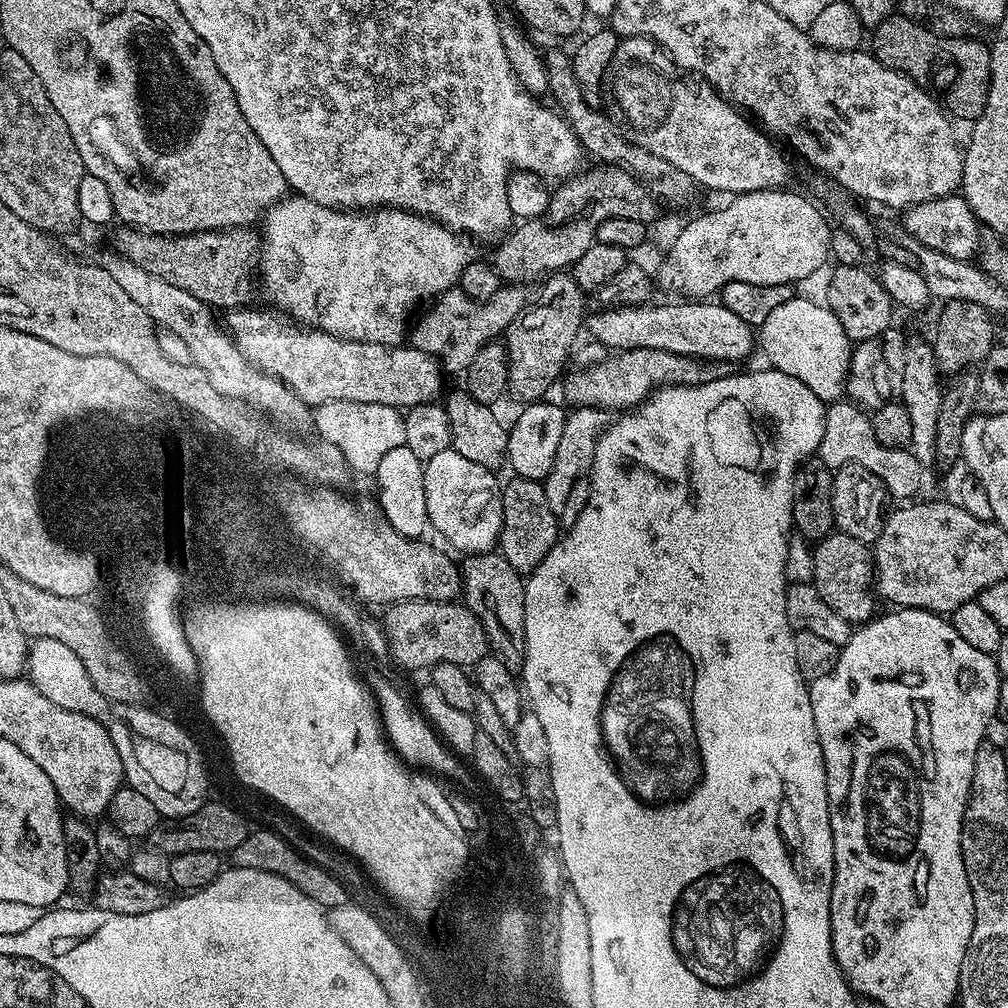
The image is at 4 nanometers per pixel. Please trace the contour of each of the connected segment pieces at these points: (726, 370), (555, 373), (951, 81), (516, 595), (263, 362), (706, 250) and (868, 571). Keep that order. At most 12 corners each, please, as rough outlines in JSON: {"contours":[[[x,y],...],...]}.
{"contours":[[[617,351],[569,371],[577,408],[631,410],[666,384],[733,375],[730,360]],[[551,273],[506,333],[507,395],[535,402],[569,367],[586,293]],[[893,14],[871,55],[975,122],[990,86],[990,48],[939,36]],[[499,551],[462,560],[491,651],[524,667],[525,577]],[[229,311],[250,363],[303,404],[433,403],[441,361]],[[789,190],[690,221],[656,270],[702,300],[730,281],[793,285],[832,228]],[[833,530],[815,541],[822,602],[859,626],[877,615],[869,545]]]}

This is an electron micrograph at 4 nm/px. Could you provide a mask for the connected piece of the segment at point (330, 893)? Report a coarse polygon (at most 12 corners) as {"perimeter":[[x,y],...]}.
{"perimeter":[[249,831],[237,868],[286,878],[325,910],[349,903],[339,875],[276,832]]}

